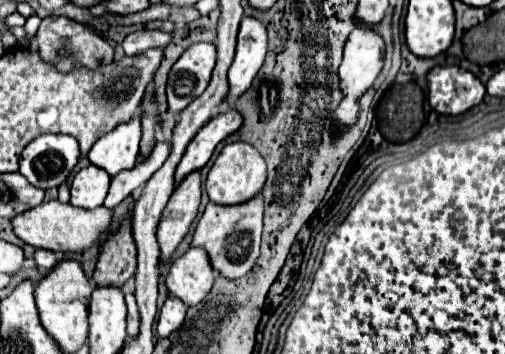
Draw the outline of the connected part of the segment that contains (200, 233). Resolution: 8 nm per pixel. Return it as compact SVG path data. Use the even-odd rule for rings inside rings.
M258 195L256 199L250 199L248 203L230 205L230 207L208 203L202 217L198 219L190 247L202 247L208 253L212 269L216 269L228 281L240 279L248 275L258 261L262 213L264 213L262 195Z

